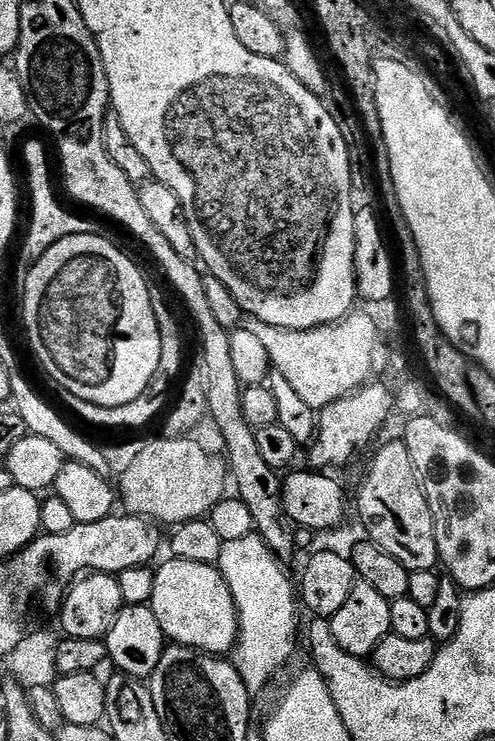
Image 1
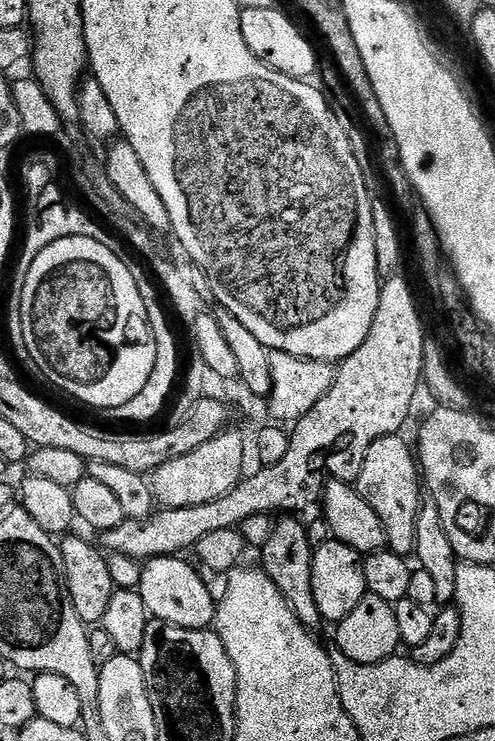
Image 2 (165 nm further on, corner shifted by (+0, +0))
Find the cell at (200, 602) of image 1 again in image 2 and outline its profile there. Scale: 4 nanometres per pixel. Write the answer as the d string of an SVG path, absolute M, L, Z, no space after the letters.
M159 556L143 565L139 594L148 607L149 617L161 620L161 625L186 630L208 630L216 619L217 597L212 597L208 584L196 573L195 563L187 564L184 558Z

